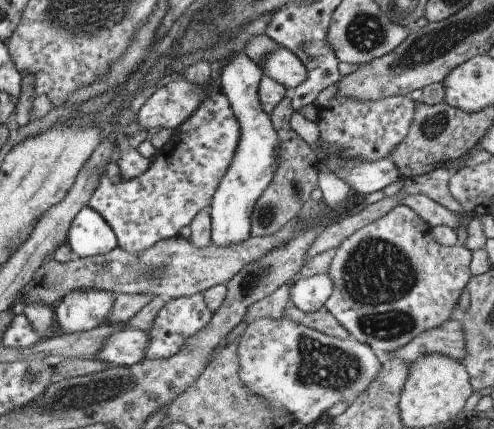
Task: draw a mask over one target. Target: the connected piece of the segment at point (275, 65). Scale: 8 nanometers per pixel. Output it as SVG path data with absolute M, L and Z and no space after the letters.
M282 45L266 54L262 62L263 76L270 76L288 90L300 86L308 76L308 70L300 58Z

